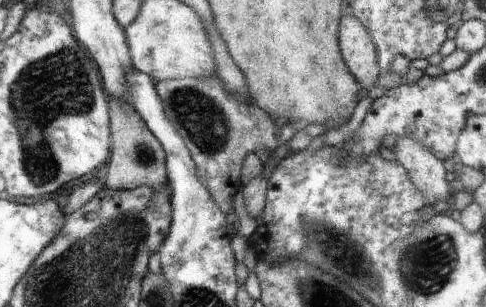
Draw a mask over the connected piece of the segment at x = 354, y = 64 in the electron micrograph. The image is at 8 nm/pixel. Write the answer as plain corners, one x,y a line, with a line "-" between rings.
342,16
340,22
340,52
358,84
371,89
381,70
378,53
366,27
354,16

